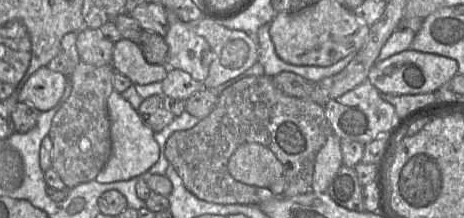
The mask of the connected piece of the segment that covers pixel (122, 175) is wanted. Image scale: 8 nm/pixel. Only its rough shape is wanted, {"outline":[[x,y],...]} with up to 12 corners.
{"outline":[[116,90],[108,98],[112,150],[95,180],[146,174],[155,132]]}

